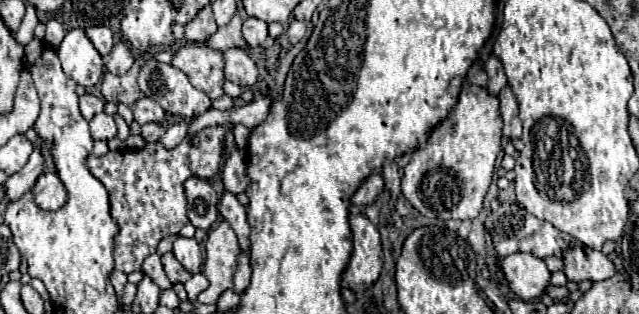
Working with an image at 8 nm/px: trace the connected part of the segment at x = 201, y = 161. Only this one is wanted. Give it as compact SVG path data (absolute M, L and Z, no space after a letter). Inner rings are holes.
M206 127L202 129L196 137L184 139L176 149L168 151L160 143L146 143L144 149L124 149L124 151L108 151L102 157L88 157L88 167L96 179L102 181L110 195L110 215L118 223L118 233L114 237L114 267L132 273L132 271L142 271L142 261L156 251L158 243L162 237L170 233L180 233L180 229L188 223L186 215L186 195L182 183L188 177L200 177L200 179L210 179L218 173L220 161L222 161L222 151L224 151L224 137L226 129L224 127Z

